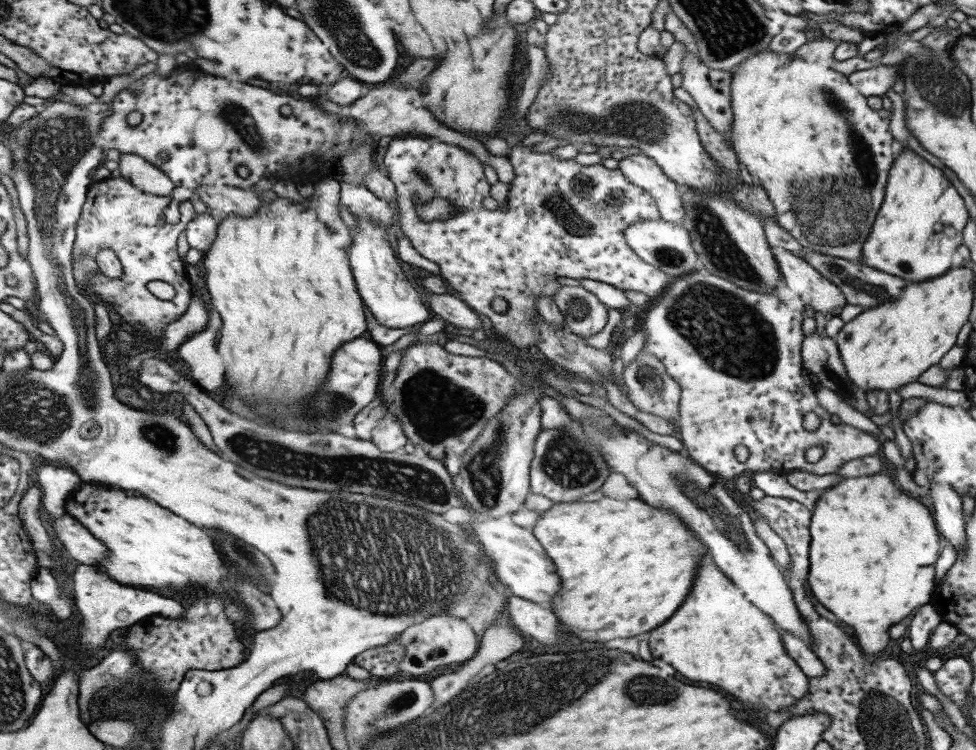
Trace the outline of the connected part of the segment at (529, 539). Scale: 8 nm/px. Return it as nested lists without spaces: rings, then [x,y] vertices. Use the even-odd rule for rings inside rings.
[[[475,522],[475,534],[488,560],[493,563],[499,585],[511,590],[512,595],[536,602],[541,608],[552,610],[552,600],[560,595],[560,575],[555,571],[555,564],[544,551],[529,528],[519,528],[515,524],[501,522]]]

